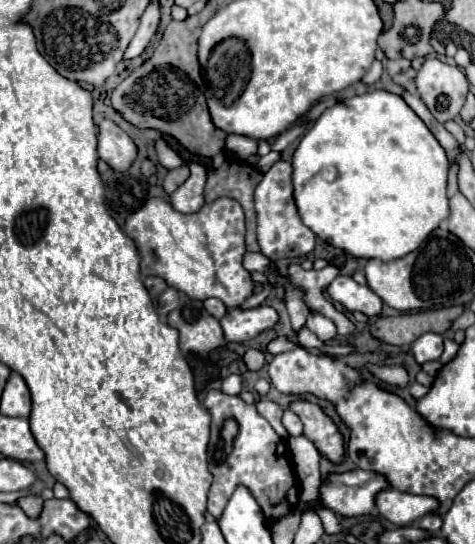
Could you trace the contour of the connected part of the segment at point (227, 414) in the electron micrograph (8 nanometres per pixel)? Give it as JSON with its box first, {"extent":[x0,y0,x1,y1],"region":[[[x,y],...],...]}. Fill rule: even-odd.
{"extent":[204,389,298,521],"region":[[[212,389],[212,391],[208,391],[204,405],[212,413],[212,437],[210,437],[210,447],[208,447],[208,451],[210,451],[208,463],[210,463],[214,481],[212,481],[212,487],[208,493],[208,513],[212,513],[218,519],[222,515],[232,491],[236,489],[236,485],[242,483],[248,489],[252,489],[252,495],[264,509],[264,515],[268,521],[276,521],[276,519],[284,517],[284,513],[288,513],[298,503],[298,483],[294,479],[290,459],[286,463],[284,441],[270,427],[270,423],[262,415],[258,415],[256,407],[252,403],[242,401],[238,395],[226,395],[220,389]],[[230,419],[236,421],[238,433],[232,439],[232,451],[224,459],[216,461],[214,451],[220,449],[222,443],[226,443],[222,437],[222,429],[224,429],[226,421],[230,421]]]}

